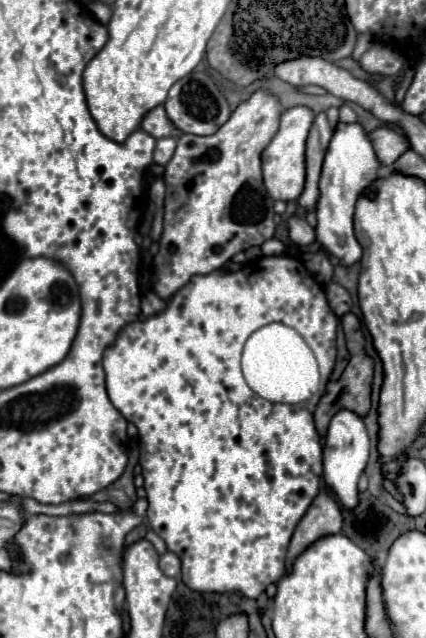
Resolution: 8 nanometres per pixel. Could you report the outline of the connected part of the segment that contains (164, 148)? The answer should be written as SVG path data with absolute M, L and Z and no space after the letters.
M161 139L161 141L157 143L157 147L155 147L153 161L155 161L157 165L165 165L165 163L171 159L173 151L175 151L175 143L171 143L169 139Z

